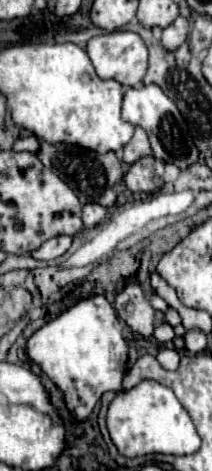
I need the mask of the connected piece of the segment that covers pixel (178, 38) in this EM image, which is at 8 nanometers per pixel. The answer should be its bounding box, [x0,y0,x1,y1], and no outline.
[162,16,190,50]

